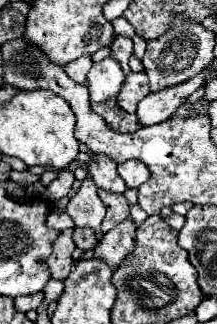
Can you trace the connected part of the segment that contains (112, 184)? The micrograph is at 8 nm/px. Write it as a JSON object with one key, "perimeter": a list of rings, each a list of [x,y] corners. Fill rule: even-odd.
{"perimeter":[[[96,155],[98,159],[94,163],[90,163],[90,175],[96,181],[96,185],[104,191],[110,193],[124,193],[126,191],[126,183],[122,181],[122,177],[116,173],[116,163],[110,161],[108,157]]]}

